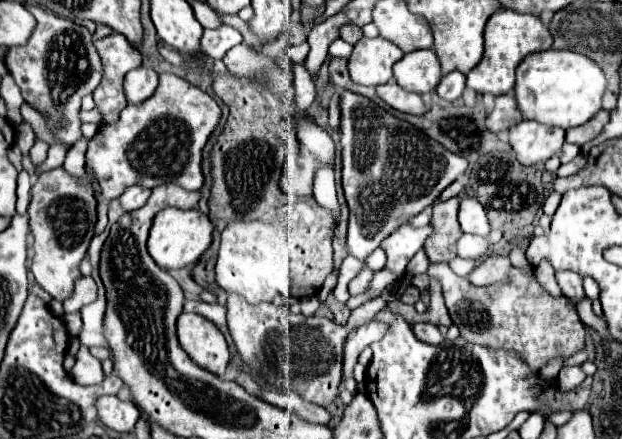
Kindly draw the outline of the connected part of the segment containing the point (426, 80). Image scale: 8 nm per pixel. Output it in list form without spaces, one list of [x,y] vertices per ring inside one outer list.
[[[415,50],[403,56],[393,68],[395,82],[417,94],[425,94],[435,90],[441,80],[441,68],[437,54],[433,50]]]

